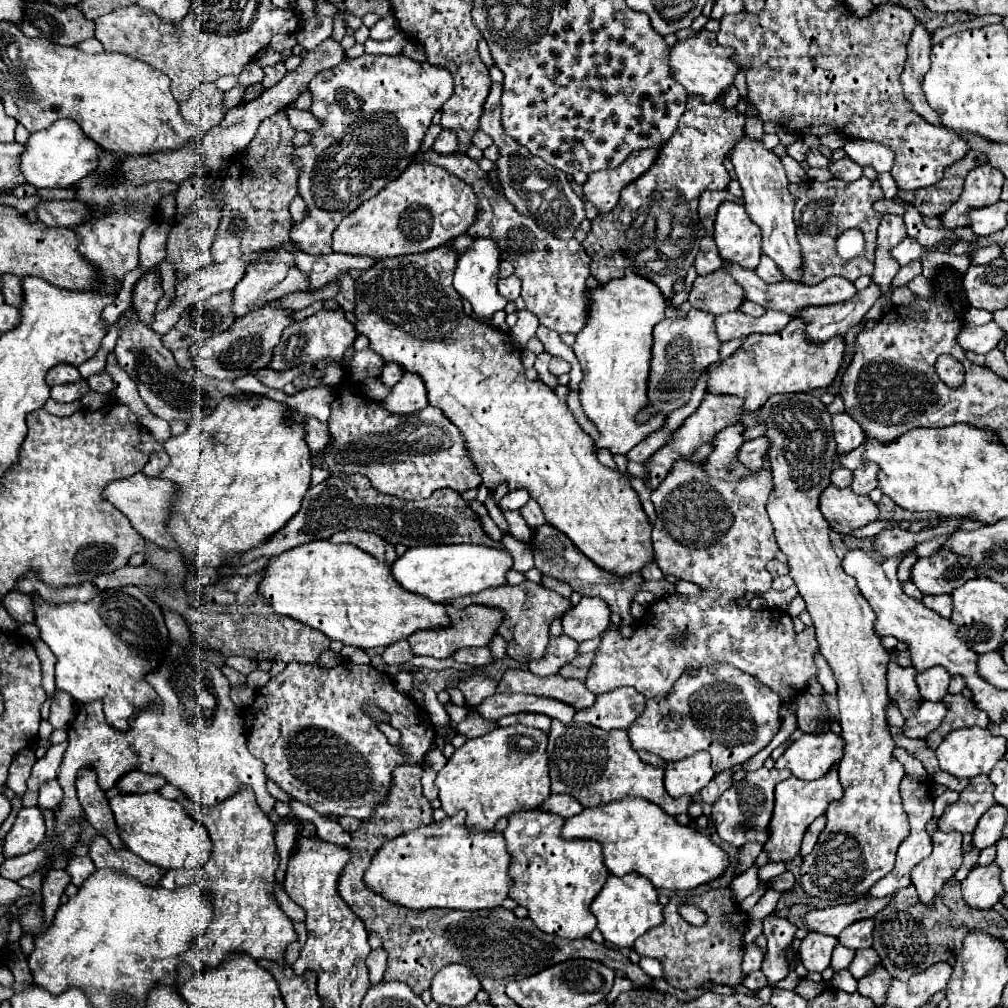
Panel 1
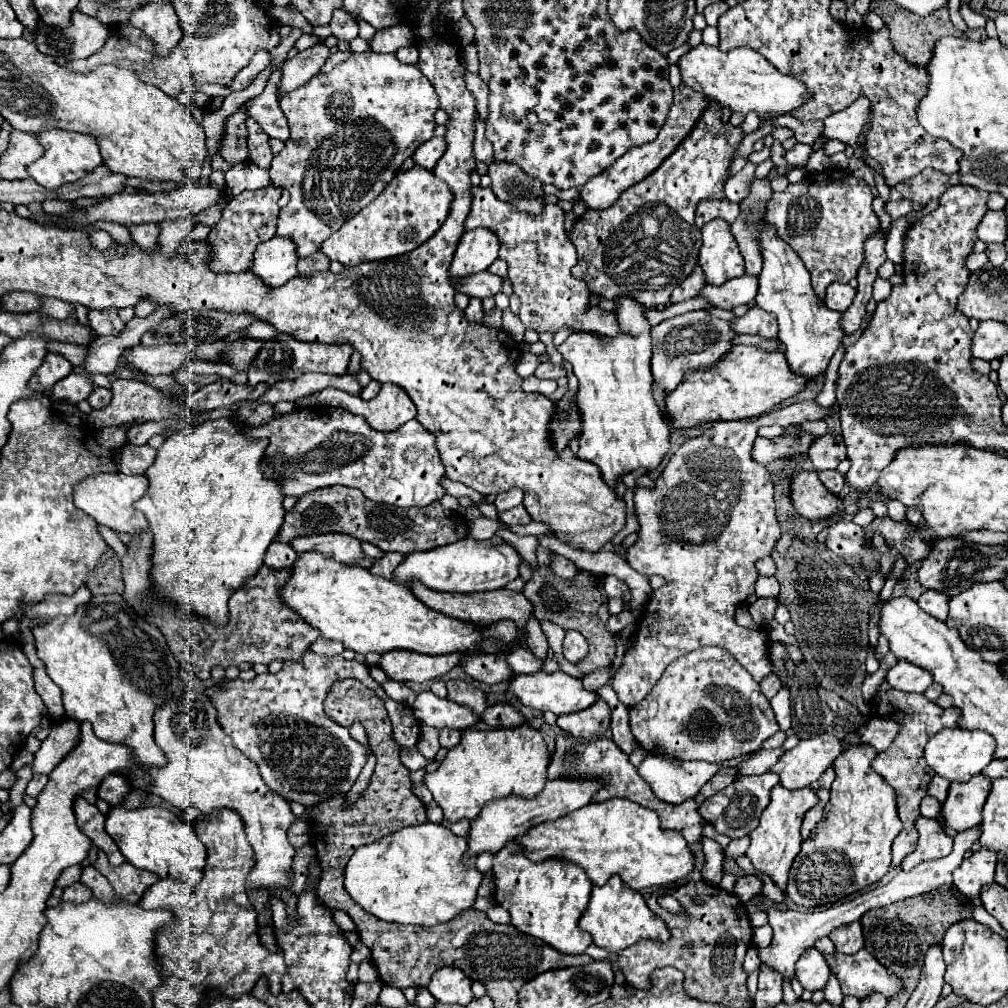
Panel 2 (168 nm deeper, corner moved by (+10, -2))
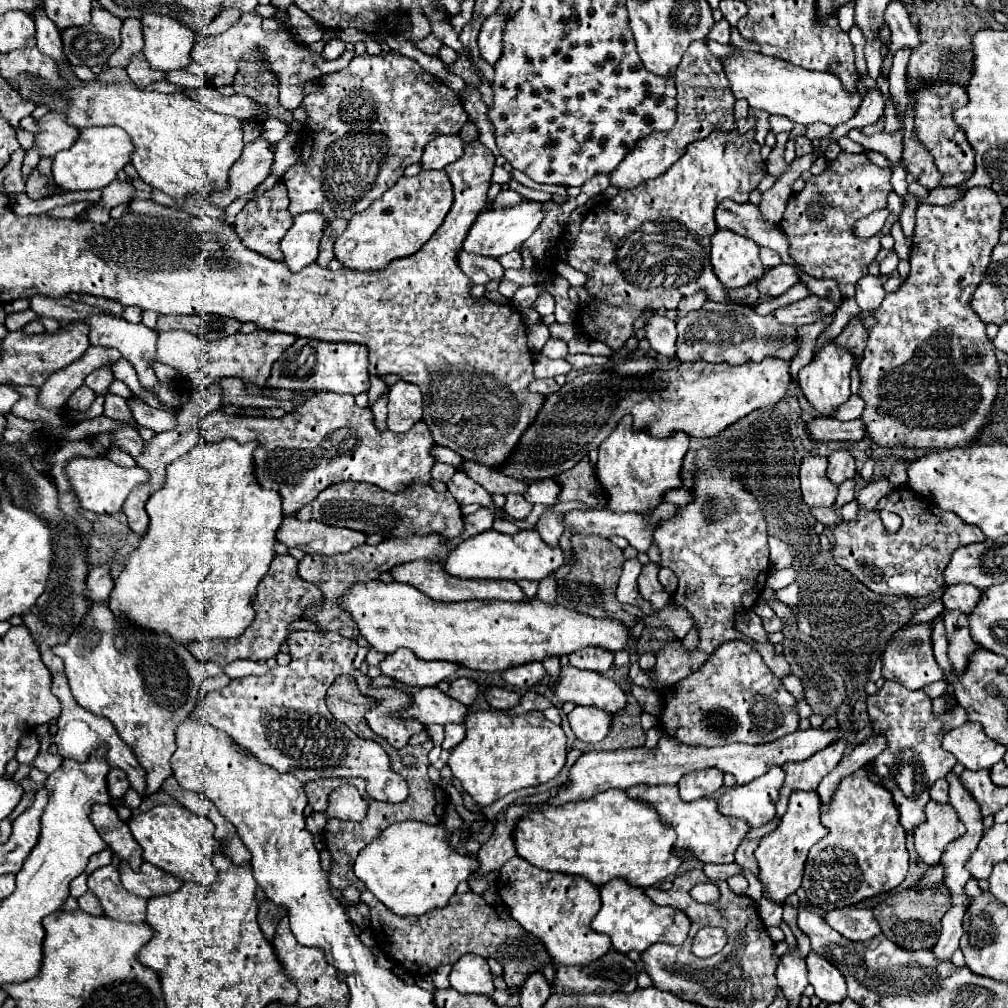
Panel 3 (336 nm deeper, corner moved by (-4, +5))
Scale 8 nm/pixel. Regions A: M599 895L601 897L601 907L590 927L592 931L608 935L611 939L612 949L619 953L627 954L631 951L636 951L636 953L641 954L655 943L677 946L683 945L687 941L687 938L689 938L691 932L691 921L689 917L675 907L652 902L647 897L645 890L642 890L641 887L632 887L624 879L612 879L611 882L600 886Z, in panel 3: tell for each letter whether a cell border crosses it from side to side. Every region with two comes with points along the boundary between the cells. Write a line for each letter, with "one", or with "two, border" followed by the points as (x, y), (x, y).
A: one

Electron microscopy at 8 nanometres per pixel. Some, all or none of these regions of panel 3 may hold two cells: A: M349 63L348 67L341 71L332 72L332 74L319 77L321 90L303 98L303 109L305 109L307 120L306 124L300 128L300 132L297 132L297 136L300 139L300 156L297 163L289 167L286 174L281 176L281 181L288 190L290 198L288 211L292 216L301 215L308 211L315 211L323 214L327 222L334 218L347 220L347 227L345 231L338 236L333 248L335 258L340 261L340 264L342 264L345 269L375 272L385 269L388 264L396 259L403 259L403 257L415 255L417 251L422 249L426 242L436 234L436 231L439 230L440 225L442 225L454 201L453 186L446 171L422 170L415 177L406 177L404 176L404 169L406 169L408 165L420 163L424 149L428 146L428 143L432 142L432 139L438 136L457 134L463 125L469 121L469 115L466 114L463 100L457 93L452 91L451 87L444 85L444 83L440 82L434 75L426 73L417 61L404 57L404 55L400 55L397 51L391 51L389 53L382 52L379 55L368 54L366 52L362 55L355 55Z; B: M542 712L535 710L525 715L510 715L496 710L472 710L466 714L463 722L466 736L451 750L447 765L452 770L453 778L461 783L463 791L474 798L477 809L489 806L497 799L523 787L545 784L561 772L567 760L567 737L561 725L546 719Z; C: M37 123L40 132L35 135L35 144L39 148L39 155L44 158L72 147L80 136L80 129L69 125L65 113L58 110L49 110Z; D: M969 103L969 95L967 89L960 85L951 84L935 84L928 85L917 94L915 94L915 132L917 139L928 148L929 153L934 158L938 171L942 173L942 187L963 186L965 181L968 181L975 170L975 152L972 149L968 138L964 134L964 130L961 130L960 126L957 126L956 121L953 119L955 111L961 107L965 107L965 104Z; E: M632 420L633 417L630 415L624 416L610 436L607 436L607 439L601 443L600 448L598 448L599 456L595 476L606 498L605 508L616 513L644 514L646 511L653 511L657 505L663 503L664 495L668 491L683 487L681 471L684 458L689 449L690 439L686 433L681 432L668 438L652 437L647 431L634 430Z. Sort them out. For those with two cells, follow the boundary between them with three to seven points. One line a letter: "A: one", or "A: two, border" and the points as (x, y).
A: two, border (403, 176), (370, 206), (347, 220)
B: one
C: one
D: one
E: one

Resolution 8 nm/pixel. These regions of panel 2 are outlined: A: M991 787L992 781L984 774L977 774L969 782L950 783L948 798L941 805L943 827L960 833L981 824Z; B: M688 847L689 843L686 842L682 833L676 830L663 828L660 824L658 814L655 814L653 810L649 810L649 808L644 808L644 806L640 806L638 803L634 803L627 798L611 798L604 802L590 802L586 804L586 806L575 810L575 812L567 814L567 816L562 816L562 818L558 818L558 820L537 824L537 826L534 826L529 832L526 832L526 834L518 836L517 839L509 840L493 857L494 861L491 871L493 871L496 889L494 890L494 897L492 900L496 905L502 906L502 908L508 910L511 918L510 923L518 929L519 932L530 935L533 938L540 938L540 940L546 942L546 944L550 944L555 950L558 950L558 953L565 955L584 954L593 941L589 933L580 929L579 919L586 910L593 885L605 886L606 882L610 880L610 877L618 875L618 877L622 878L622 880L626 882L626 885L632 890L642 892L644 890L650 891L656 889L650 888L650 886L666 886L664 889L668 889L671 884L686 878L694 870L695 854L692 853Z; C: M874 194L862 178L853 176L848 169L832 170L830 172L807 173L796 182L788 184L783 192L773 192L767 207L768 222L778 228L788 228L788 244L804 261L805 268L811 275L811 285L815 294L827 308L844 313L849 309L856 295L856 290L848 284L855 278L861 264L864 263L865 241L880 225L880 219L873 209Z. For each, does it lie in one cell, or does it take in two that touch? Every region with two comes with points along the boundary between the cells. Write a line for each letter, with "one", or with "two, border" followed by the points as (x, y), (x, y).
A: one
B: two, border (516, 839), (522, 846), (522, 852), (531, 860), (561, 857), (573, 861), (593, 884)
C: two, border (847, 283), (833, 281), (825, 289), (823, 298)

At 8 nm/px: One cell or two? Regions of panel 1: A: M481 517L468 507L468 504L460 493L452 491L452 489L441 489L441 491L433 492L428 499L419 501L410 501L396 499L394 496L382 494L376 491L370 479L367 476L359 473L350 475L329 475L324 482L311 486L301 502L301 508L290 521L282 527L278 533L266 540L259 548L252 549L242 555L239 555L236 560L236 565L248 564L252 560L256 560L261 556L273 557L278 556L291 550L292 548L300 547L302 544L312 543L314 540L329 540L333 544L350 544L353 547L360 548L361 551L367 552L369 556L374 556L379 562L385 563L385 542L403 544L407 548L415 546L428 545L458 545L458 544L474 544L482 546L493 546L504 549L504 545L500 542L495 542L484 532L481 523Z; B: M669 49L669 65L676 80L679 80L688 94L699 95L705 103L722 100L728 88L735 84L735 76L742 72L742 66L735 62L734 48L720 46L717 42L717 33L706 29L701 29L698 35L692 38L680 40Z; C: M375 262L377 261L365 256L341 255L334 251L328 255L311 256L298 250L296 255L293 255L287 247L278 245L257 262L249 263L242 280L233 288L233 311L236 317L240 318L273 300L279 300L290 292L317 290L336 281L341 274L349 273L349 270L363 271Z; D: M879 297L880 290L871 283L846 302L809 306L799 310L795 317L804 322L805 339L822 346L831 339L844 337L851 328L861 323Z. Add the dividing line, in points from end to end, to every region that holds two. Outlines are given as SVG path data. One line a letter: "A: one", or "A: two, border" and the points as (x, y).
A: two, border (329, 539), (336, 531), (356, 527), (367, 531), (374, 531), (385, 541)
B: one
C: two, border (295, 255), (294, 263), (307, 274), (311, 290)
D: one

